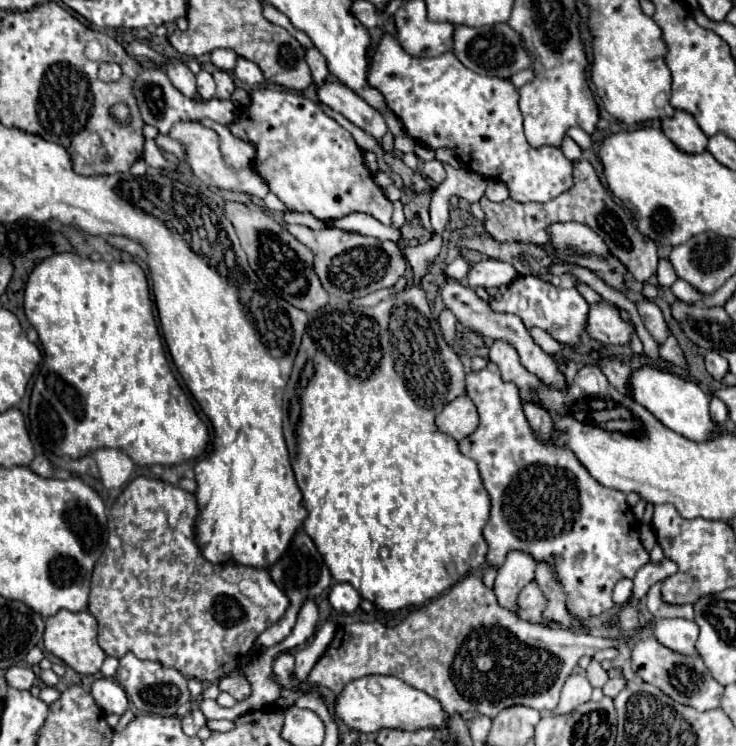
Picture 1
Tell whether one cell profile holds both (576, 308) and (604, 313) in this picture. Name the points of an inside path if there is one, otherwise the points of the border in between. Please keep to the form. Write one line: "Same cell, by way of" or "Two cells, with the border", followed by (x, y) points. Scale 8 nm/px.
Two cells, with the border (590, 306), (585, 328), (586, 333), (592, 339), (598, 340), (599, 342), (603, 343)

